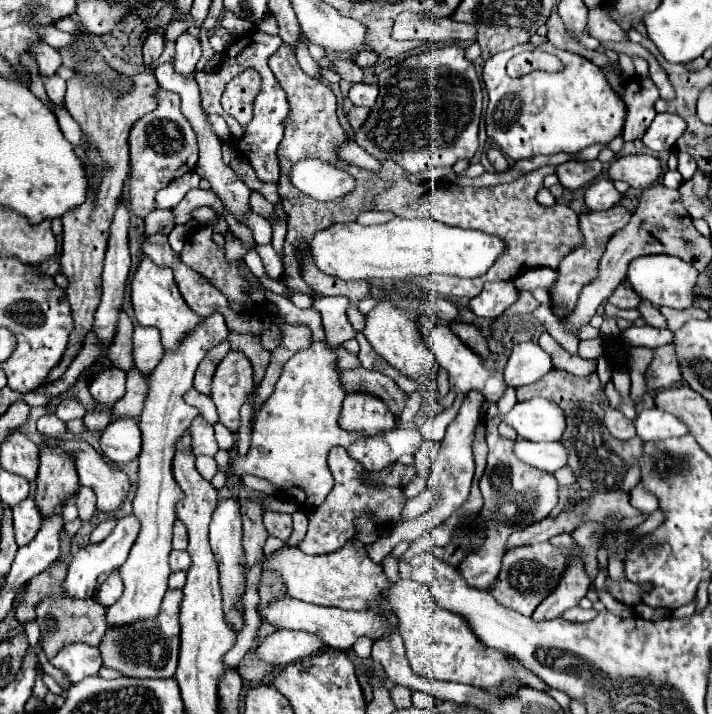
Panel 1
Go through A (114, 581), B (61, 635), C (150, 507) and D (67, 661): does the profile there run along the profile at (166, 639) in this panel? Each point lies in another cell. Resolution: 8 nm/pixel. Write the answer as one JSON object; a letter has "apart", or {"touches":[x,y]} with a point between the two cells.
{"A":"apart","B":{"touches":[103,636]},"C":{"touches":[143,619]},"D":{"touches":[100,655]}}

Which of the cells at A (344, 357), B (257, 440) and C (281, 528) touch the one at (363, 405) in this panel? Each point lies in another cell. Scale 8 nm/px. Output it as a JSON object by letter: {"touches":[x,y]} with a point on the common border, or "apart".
{"A":"apart","B":{"touches":[356,432]},"C":"apart"}

